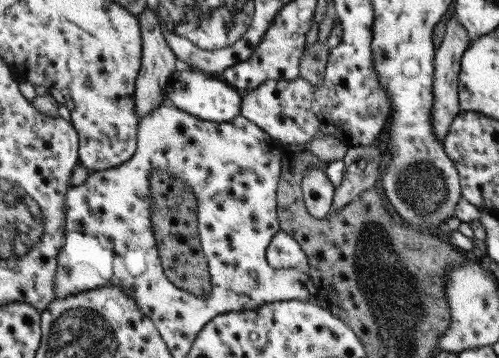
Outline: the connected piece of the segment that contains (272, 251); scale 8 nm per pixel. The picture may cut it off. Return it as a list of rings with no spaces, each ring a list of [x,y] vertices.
[[[279,230],[269,240],[265,250],[267,264],[275,268],[292,268],[295,272],[309,272],[309,263],[298,241]]]

